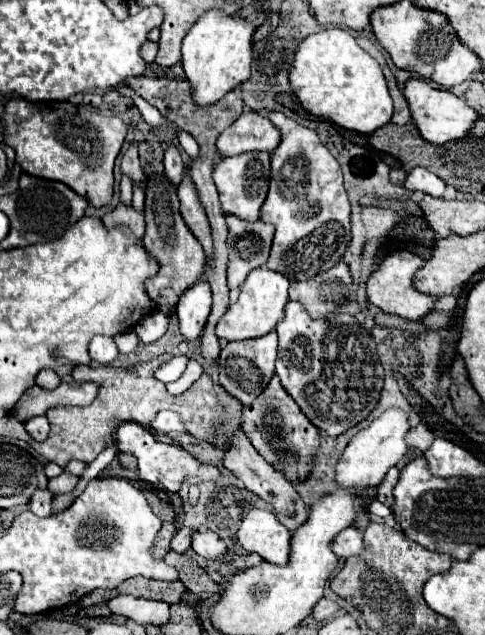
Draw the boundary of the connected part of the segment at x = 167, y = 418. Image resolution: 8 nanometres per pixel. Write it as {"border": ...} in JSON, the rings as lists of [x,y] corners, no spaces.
{"border":[[[160,411],[160,415],[152,423],[154,429],[158,429],[164,435],[178,435],[178,433],[188,433],[184,421],[176,411]]]}

